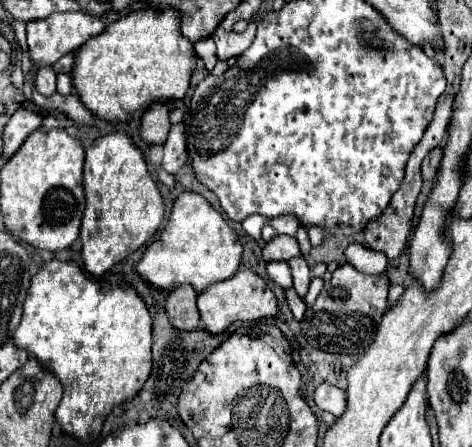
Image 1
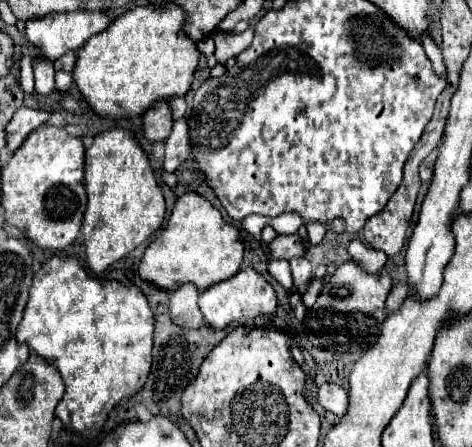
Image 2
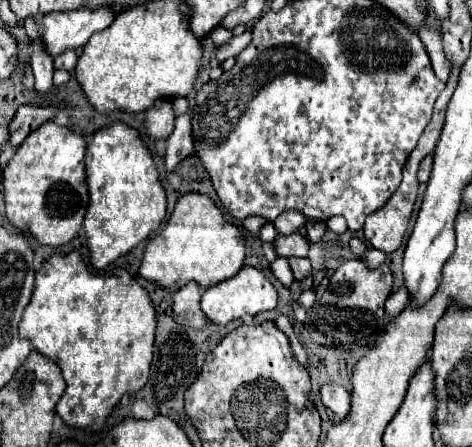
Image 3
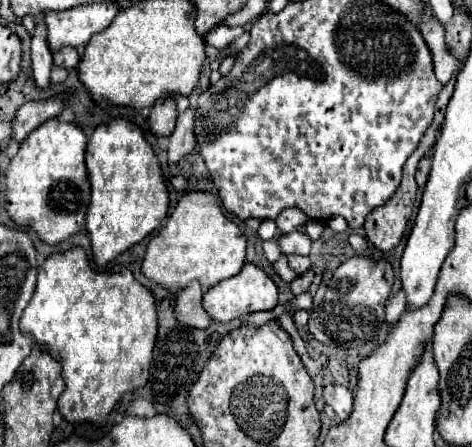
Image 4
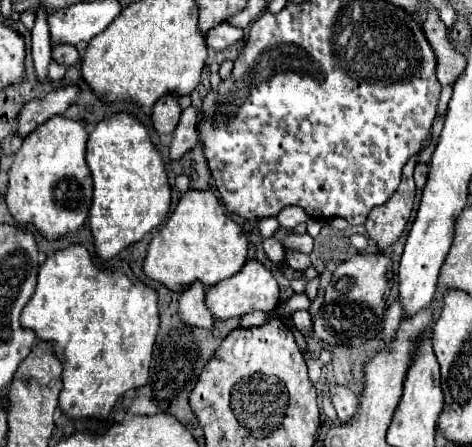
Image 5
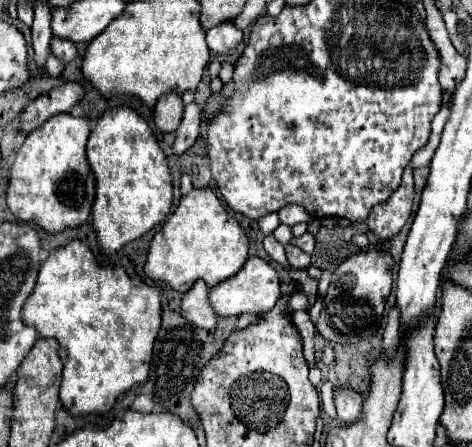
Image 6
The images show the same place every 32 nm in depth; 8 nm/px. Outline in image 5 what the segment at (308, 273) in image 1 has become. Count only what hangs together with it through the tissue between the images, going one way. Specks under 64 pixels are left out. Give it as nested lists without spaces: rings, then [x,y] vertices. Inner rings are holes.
[[[286,250],[286,262],[288,262],[288,266],[292,268],[292,270],[306,270],[308,266],[310,266],[310,256],[308,254],[302,254],[302,252],[298,252],[298,250]]]

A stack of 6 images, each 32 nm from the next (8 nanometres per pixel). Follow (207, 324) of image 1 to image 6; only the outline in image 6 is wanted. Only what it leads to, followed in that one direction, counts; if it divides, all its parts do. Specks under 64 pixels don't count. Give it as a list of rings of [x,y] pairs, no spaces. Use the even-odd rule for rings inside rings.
[[[250,256],[238,274],[234,274],[230,280],[216,284],[210,290],[212,308],[220,316],[240,316],[240,314],[246,314],[246,312],[262,314],[262,312],[272,310],[280,296],[282,296],[282,292],[280,292],[278,272],[266,260],[262,260],[258,256]]]

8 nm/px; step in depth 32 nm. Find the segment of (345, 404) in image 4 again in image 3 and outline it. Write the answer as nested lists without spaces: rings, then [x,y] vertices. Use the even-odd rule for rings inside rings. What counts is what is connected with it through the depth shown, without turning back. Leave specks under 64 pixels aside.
[[[324,384],[320,388],[320,394],[322,394],[322,402],[326,408],[330,408],[340,420],[344,420],[350,412],[350,406],[352,406],[352,394],[340,386],[340,384]]]

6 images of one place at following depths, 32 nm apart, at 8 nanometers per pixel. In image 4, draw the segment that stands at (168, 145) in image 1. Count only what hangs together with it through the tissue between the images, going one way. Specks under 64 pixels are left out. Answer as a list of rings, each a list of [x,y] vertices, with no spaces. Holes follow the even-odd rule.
[[[188,108],[178,116],[176,130],[170,136],[168,146],[168,164],[176,164],[180,158],[184,158],[188,152],[192,152],[196,146],[196,134],[194,134],[194,110]]]

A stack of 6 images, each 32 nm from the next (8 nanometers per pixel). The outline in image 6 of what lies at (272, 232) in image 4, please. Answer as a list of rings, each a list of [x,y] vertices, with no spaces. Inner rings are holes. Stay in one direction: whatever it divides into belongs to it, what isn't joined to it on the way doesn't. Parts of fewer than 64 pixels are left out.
[[[270,212],[268,216],[262,216],[262,218],[258,220],[258,226],[260,226],[260,230],[262,230],[264,234],[270,234],[270,232],[274,232],[274,230],[278,228],[278,224],[280,224],[278,212]]]

